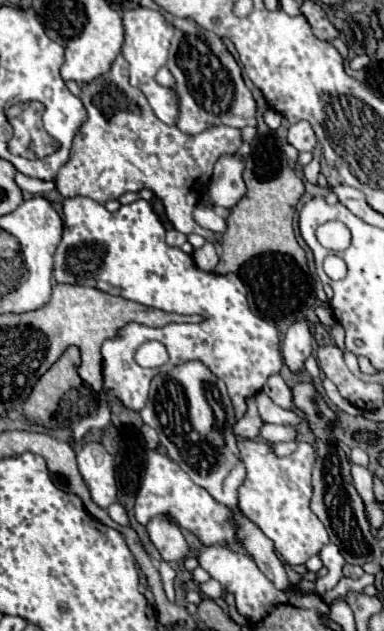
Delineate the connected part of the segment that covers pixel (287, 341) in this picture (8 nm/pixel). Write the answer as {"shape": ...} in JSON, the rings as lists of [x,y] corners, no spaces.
{"shape":[[[307,318],[295,320],[289,326],[289,330],[283,338],[283,344],[281,344],[281,352],[283,352],[285,364],[293,372],[299,372],[305,358],[313,352],[313,334],[311,334],[311,326],[309,326]]]}

